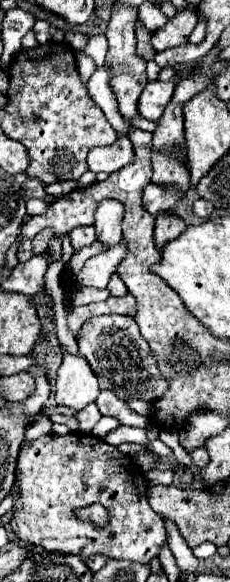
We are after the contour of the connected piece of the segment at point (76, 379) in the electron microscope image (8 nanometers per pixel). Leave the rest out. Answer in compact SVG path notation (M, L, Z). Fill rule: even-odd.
M65 354L55 378L55 400L61 406L83 410L99 396L97 378L83 356Z

